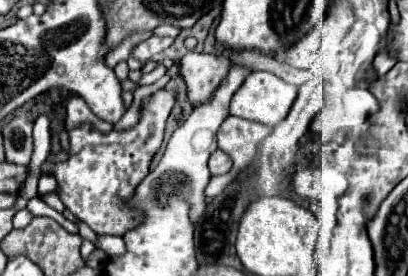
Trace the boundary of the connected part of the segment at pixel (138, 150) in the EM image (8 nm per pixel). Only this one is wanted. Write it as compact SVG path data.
M156 90L156 94L144 102L140 122L126 132L98 134L96 130L90 130L90 126L74 128L70 130L70 152L62 150L54 160L44 162L42 172L48 170L58 178L64 206L96 234L124 236L126 230L140 222L138 212L122 208L120 202L126 200L148 174L150 160L162 144L164 124L174 106L174 98L176 94L170 90Z

